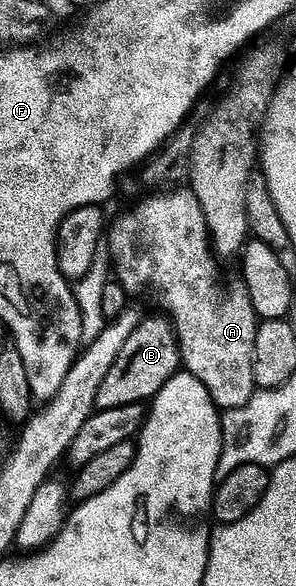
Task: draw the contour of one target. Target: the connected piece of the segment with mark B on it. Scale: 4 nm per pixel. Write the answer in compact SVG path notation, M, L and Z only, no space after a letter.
M144 317L128 343L121 349L112 368L106 373L96 398L96 407L101 410L137 406L150 403L161 392L174 374L180 373L183 355L179 353L179 339L175 337L175 327L166 317Z

